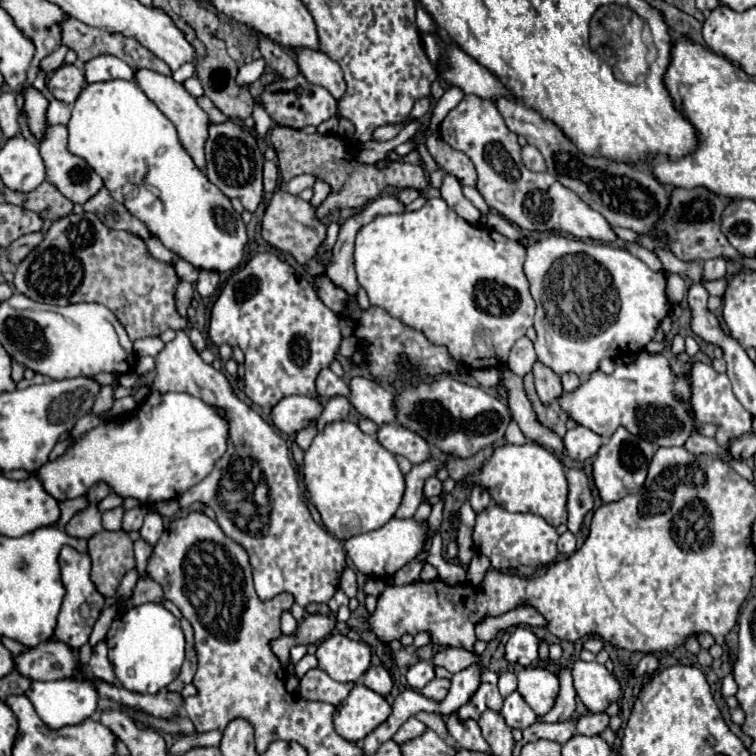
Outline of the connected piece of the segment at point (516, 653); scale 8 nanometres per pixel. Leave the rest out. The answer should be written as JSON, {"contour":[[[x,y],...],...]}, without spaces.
{"contour":[[[516,627],[506,641],[504,659],[512,665],[532,665],[538,659],[538,637],[526,627]]]}

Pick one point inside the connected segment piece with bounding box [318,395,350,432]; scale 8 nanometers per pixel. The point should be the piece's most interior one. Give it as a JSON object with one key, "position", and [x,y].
{"position":[337,408]}

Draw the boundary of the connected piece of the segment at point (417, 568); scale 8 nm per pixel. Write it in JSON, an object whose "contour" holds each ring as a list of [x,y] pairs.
{"contour":[[[428,535],[428,539],[424,541],[424,547],[422,547],[422,551],[416,555],[416,559],[412,559],[408,565],[404,565],[402,569],[398,569],[398,571],[392,575],[390,583],[392,583],[392,585],[406,585],[406,583],[418,581],[418,579],[420,579],[420,571],[422,571],[422,563],[424,563],[426,557],[428,557],[430,545],[432,545],[432,535]]]}

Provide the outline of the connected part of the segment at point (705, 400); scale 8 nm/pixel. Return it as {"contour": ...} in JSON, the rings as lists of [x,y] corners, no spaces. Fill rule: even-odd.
{"contour":[[[702,361],[692,363],[692,367],[684,375],[690,381],[690,399],[688,399],[688,405],[690,405],[690,413],[692,413],[694,421],[716,425],[718,427],[718,431],[716,431],[716,443],[722,449],[728,449],[730,443],[732,443],[732,439],[736,439],[742,433],[750,431],[750,427],[752,427],[752,415],[744,409],[744,405],[732,393],[732,387],[730,387],[726,375],[716,373],[710,365],[706,365]]]}

